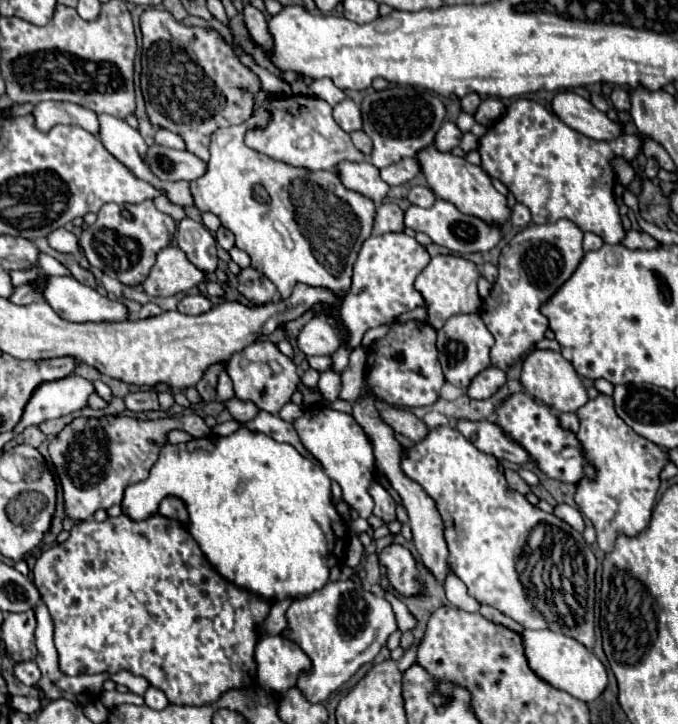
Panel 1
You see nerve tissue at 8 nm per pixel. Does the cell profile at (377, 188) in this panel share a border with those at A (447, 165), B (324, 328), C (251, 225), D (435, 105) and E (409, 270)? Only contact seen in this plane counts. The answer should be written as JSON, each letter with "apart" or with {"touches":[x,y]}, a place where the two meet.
{"A":"apart","B":"apart","C":{"touches":[353,190]},"D":{"touches":[373,164]},"E":"apart"}

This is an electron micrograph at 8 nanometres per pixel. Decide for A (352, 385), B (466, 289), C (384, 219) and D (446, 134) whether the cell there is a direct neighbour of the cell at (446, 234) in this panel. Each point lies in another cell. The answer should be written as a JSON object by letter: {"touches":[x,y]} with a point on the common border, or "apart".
{"A":"apart","B":{"touches":[460,255]},"C":{"touches":[403,219]},"D":"apart"}

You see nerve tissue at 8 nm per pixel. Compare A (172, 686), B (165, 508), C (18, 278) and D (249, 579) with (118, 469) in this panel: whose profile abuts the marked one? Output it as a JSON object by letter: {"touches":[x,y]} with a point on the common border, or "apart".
{"A":{"touches":[84,519]},"B":"apart","C":"apart","D":{"touches":[145,478]}}

